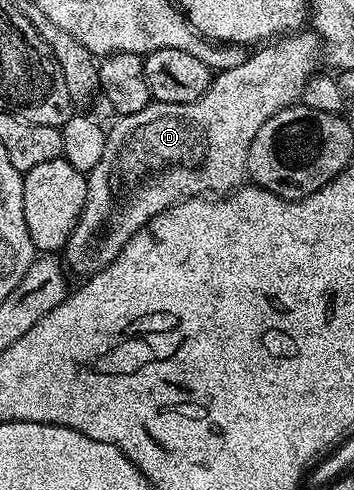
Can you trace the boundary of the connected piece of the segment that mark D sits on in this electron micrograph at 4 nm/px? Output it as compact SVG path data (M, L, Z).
M308 28L291 36L281 37L265 45L257 54L249 53L238 68L221 70L213 77L210 88L198 100L186 104L149 102L142 112L126 114L115 119L112 130L107 131L106 148L102 160L86 175L88 191L86 204L80 213L80 222L70 232L62 251L62 262L69 271L80 276L91 276L106 268L126 248L128 241L154 216L188 198L211 195L224 196L235 191L245 181L248 153L258 128L278 111L301 101L304 86L317 73L316 61L322 58L322 39Z

